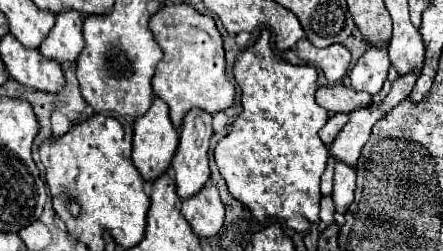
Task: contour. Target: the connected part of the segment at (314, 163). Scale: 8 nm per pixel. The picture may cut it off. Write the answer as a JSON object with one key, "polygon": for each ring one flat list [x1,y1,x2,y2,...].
{"polygon":[[263,30,259,40,247,48,235,60,235,80,243,92,241,114,235,118,231,132,219,140,215,146,215,164,227,182,227,188,235,200,251,210,251,214,263,222,267,218,281,218,288,227,297,232,309,232,313,224,321,222,319,202,321,202,321,174,325,172,329,150,319,138,319,130,329,120,327,110,315,102,317,90,317,68,311,64,293,66,281,60,271,50,271,34]]}

